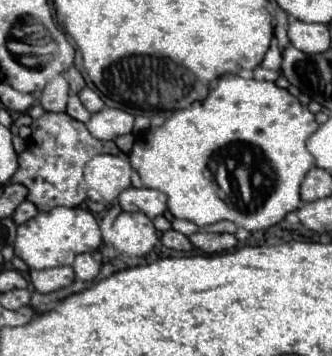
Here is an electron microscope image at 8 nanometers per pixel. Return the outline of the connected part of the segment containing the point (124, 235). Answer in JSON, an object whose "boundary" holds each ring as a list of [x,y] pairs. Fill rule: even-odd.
{"boundary":[[[121,212],[111,228],[113,246],[127,256],[143,256],[159,240],[159,232],[143,212]]]}

